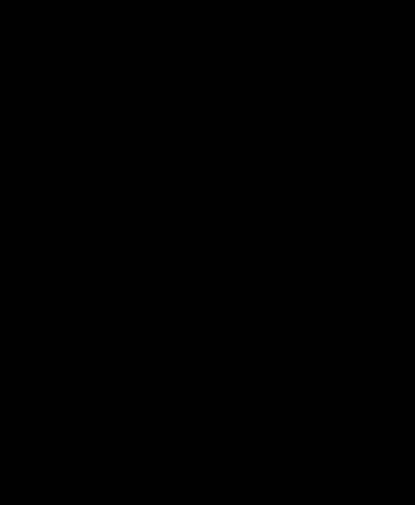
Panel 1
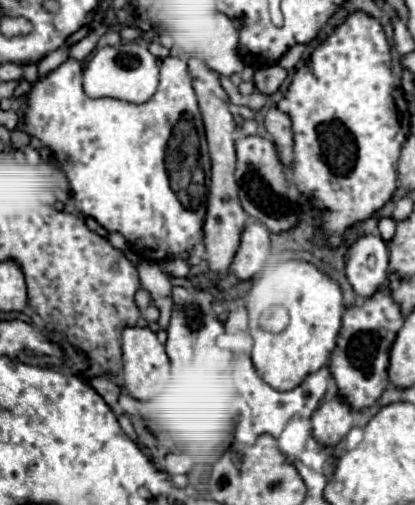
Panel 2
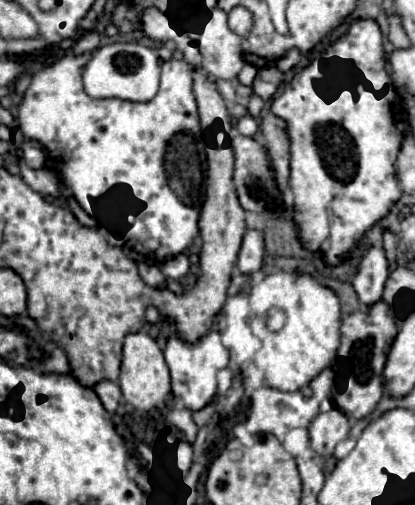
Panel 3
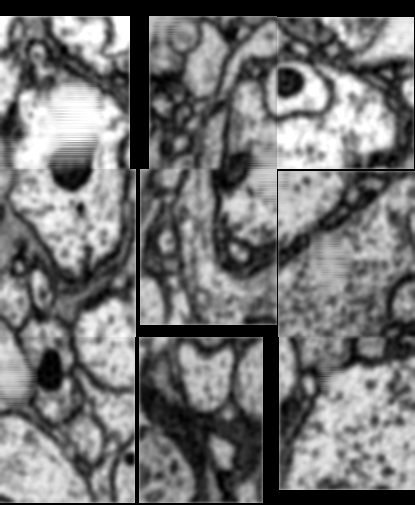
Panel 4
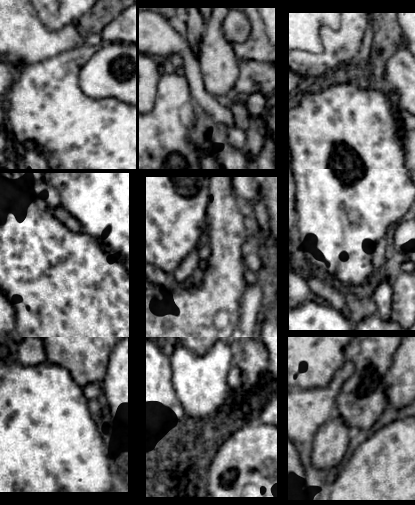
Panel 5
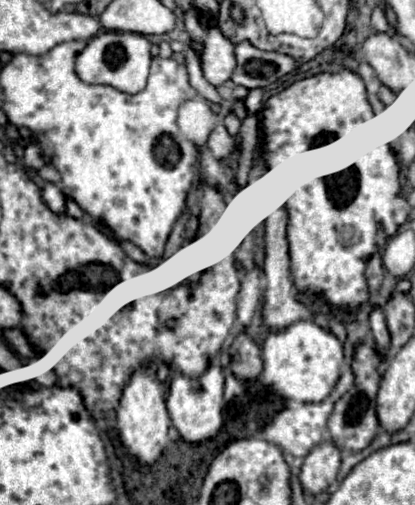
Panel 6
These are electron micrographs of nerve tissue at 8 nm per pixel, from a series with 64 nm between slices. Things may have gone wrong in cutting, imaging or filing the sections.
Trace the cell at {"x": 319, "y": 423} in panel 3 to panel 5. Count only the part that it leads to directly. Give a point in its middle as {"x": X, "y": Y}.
{"x": 331, "y": 441}

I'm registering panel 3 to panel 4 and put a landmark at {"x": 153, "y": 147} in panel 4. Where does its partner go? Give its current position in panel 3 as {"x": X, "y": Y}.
{"x": 271, "y": 131}

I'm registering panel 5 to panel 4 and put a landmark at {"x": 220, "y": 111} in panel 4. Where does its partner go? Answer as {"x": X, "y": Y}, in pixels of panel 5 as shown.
{"x": 202, "y": 103}

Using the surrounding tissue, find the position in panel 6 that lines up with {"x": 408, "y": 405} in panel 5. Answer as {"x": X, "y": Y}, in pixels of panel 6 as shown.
{"x": 404, "y": 422}

